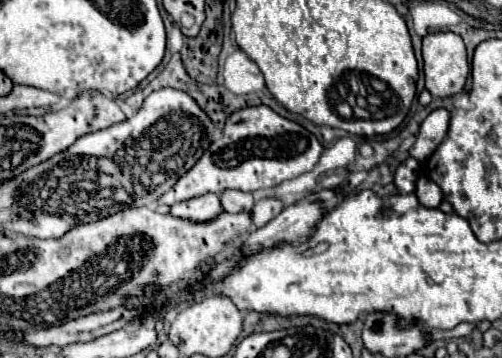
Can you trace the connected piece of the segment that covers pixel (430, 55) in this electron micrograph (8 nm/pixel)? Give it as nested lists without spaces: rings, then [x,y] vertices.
[[[431,32],[423,38],[425,88],[437,96],[453,96],[463,90],[469,76],[463,38],[455,32]]]

